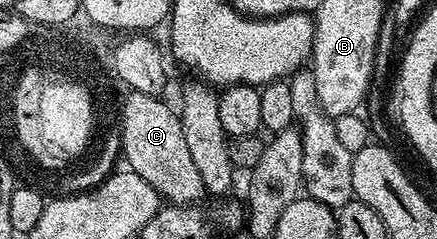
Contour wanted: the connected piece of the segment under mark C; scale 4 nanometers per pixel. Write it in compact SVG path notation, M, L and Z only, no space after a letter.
M130 91L121 104L122 159L127 159L126 167L135 172L149 186L153 186L164 201L172 204L198 205L205 189L201 182L201 174L197 174L197 166L193 166L193 157L189 155L189 145L185 142L185 130L179 121L179 112L171 109L159 96L150 96Z

